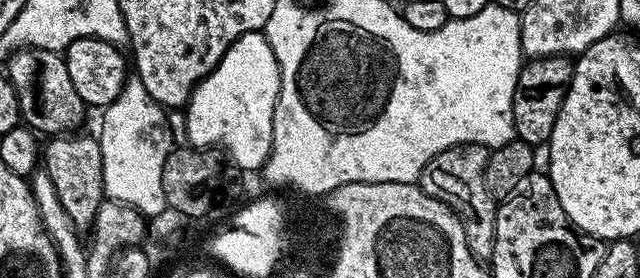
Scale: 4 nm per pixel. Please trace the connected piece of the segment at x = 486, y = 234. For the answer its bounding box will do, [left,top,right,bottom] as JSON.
[422,144,498,262]

